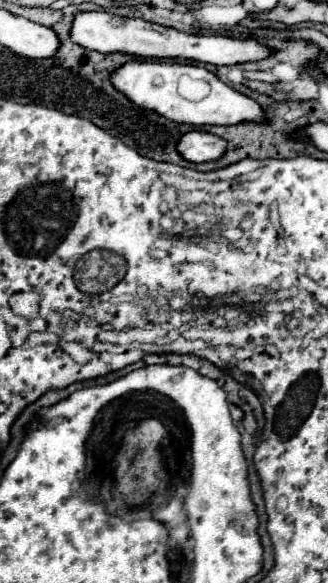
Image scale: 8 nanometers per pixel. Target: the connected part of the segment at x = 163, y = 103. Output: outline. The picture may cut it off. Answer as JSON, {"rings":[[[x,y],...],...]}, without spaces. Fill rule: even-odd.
{"rings":[[[129,60],[111,74],[113,86],[125,94],[135,106],[153,110],[173,122],[179,124],[191,124],[191,126],[235,126],[243,122],[265,122],[267,114],[265,110],[249,96],[237,92],[235,88],[227,86],[219,80],[217,74],[209,72],[205,66],[197,64],[173,64],[173,62],[161,62],[161,60]]]}

